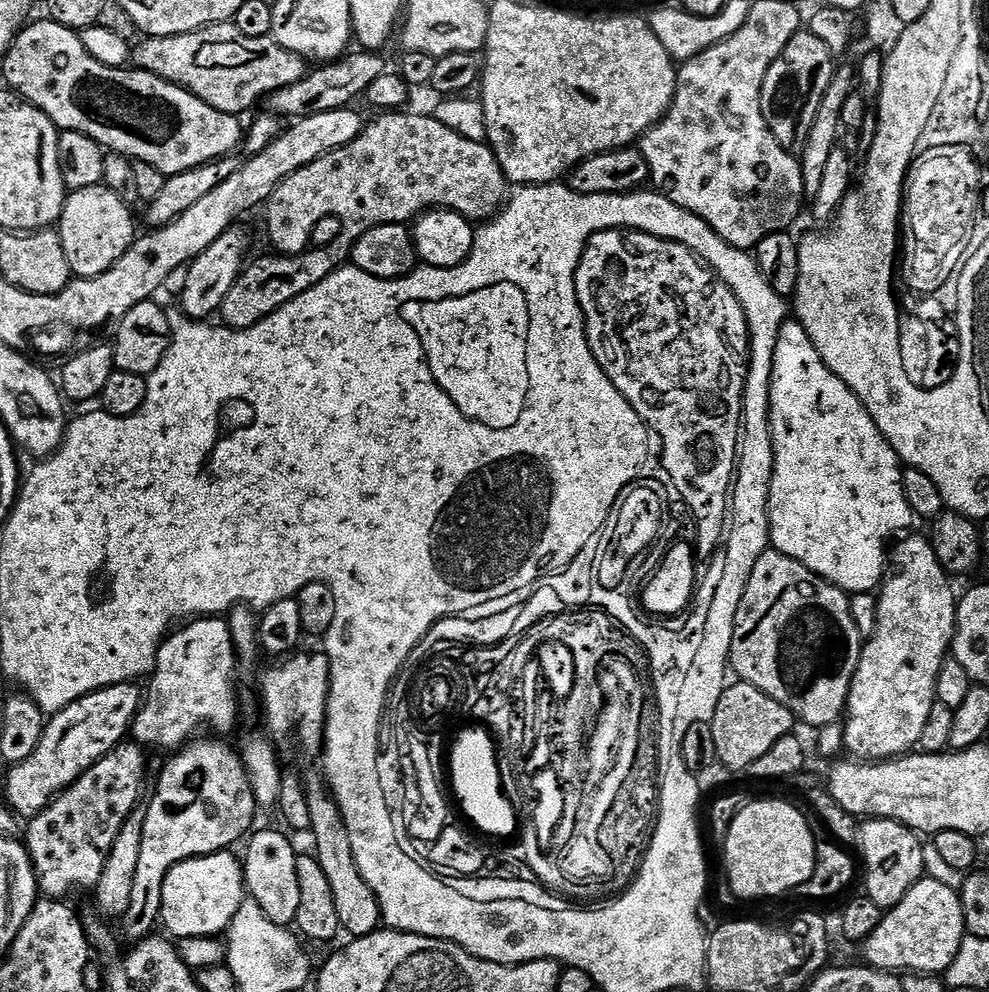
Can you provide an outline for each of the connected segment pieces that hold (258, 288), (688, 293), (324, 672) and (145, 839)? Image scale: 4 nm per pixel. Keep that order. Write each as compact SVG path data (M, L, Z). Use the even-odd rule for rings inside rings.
M408 111L386 112L377 115L377 120L369 119L354 142L302 166L302 170L290 174L276 188L264 210L268 238L278 251L290 256L264 256L261 260L252 260L243 269L218 311L219 318L224 319L221 321L227 327L237 329L254 326L262 318L274 314L274 310L290 304L294 298L298 298L298 294L306 294L306 290L318 286L318 282L334 274L349 259L356 239L374 226L408 224L433 210L457 212L467 220L487 222L504 207L510 185L491 147L484 140L472 141L456 133L436 120L435 115L419 116L416 112ZM327 216L340 220L338 238L330 246L308 250L314 226Z
M623 228L593 232L576 271L576 293L585 321L591 322L590 343L598 366L649 429L660 435L660 444L664 447L663 475L671 479L679 492L700 488L696 496L704 500L698 512L702 570L692 579L699 582L726 532L723 523L712 521L712 512L729 511L730 489L738 472L737 449L742 439L743 397L750 356L746 314L730 286L695 252L678 242Z
M323 654L300 655L289 655L287 658L273 663L276 664L273 668L265 670L264 677L260 680L260 696L264 699L264 720L268 723L267 731L273 741L288 740L292 735L296 735L306 751L319 753L324 741L324 719L328 717L328 683L330 682L328 657Z
M220 738L200 739L179 749L156 780L156 793L144 812L140 878L162 878L171 868L195 856L212 856L231 849L231 844L243 841L253 831L258 805L239 751L223 744Z

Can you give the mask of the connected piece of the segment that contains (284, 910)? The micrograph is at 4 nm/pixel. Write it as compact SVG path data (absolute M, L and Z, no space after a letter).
M258 832L247 841L248 849L245 850L244 856L242 855L244 887L247 895L251 903L260 907L263 919L281 926L295 925L300 897L296 861L298 849L280 832Z

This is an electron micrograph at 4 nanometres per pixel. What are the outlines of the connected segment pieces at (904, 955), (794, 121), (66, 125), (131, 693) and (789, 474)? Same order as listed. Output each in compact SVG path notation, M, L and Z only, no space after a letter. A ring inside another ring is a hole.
M920 880L893 908L887 909L874 934L863 941L867 967L901 974L943 974L958 954L966 933L960 893L940 880Z
M801 30L790 38L786 50L770 66L762 82L762 114L770 134L787 152L796 154L801 151L810 134L810 126L818 118L822 98L828 93L834 75L832 51L819 38L807 30Z
M43 18L44 20L33 19L31 22L25 23L21 28L20 33L16 36L16 40L10 46L10 50L6 54L6 58L2 61L4 68L4 80L9 89L15 92L17 96L21 96L32 104L38 110L42 110L51 118L52 123L57 129L65 132L81 132L90 138L94 138L94 142L98 142L101 148L109 152L117 152L128 157L129 160L135 162L148 163L152 167L156 167L166 178L177 176L191 168L197 168L203 164L208 164L211 160L223 160L225 156L231 156L237 150L236 147L241 147L242 141L246 136L245 125L240 125L241 117L231 112L223 112L222 110L214 110L214 106L210 106L206 102L202 102L193 92L187 92L185 88L179 88L176 84L166 82L162 78L158 78L149 72L141 72L135 66L125 66L121 68L111 68L103 65L102 62L95 61L94 58L87 53L86 48L80 41L80 32L75 28L67 28L62 26L57 20L51 18Z
M135 683L106 686L102 690L78 698L78 702L70 702L70 706L66 706L60 712L53 712L47 717L42 742L38 742L34 754L30 754L26 762L13 764L7 769L8 777L4 780L5 797L3 796L3 799L17 817L31 818L42 810L46 810L48 803L56 799L60 793L65 792L82 774L86 774L86 770L90 770L94 762L98 762L103 756L110 754L110 750L125 743L132 721L136 719L136 713L140 711L142 703L141 689L139 692L136 687Z
M795 318L785 320L774 350L772 382L766 389L768 430L772 437L772 481L768 499L768 539L775 551L806 566L815 576L830 581L843 592L875 593L885 579L884 543L895 532L904 534L914 523L902 490L902 461L878 430L874 418L826 366L810 342L810 334Z

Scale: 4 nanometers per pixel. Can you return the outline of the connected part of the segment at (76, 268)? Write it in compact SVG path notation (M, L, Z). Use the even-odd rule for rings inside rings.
M100 184L86 190L68 192L64 209L58 221L62 250L66 250L66 262L72 267L76 278L97 276L110 270L126 254L126 250L137 239L136 224L132 221L133 209L114 190Z

